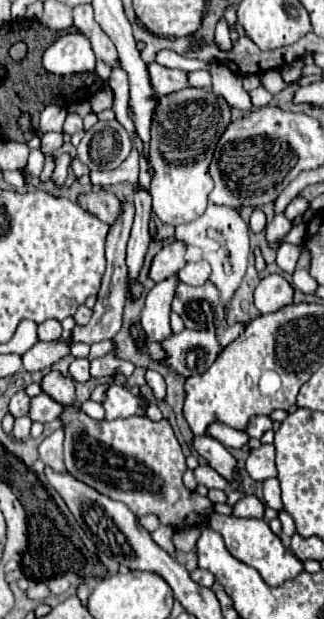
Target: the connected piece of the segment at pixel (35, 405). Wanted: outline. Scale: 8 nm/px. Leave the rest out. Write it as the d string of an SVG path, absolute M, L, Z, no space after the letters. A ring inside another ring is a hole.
M42 393L38 397L32 397L32 407L30 407L30 419L32 421L40 421L40 423L48 423L54 421L62 415L62 405L54 399L50 399L50 395Z

